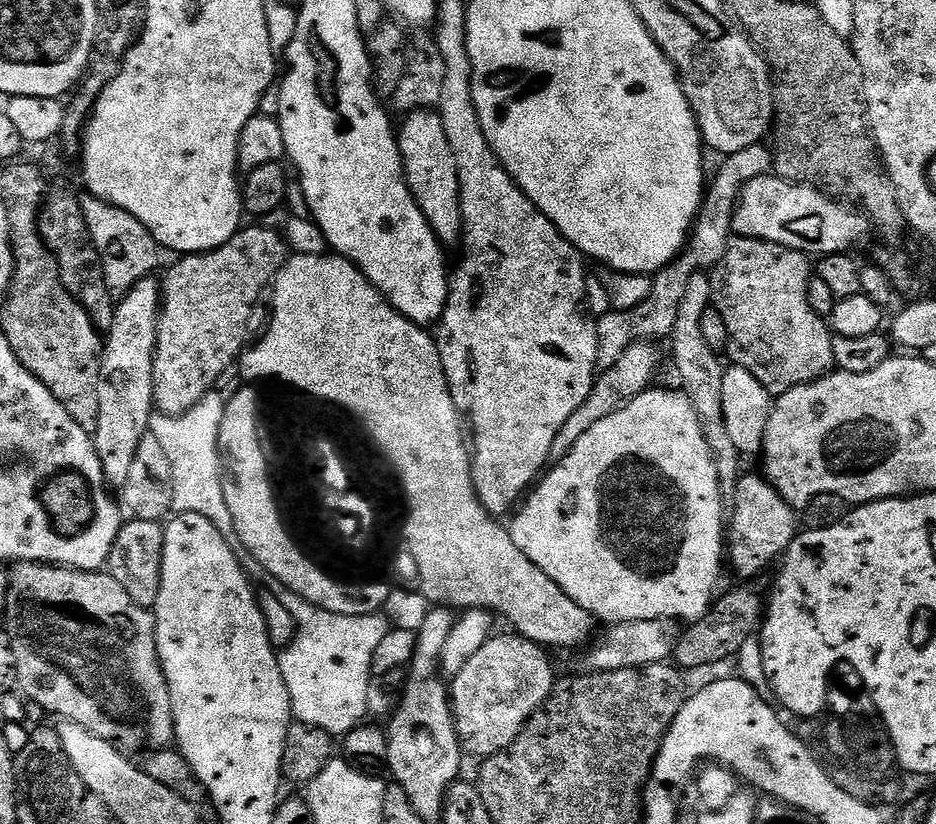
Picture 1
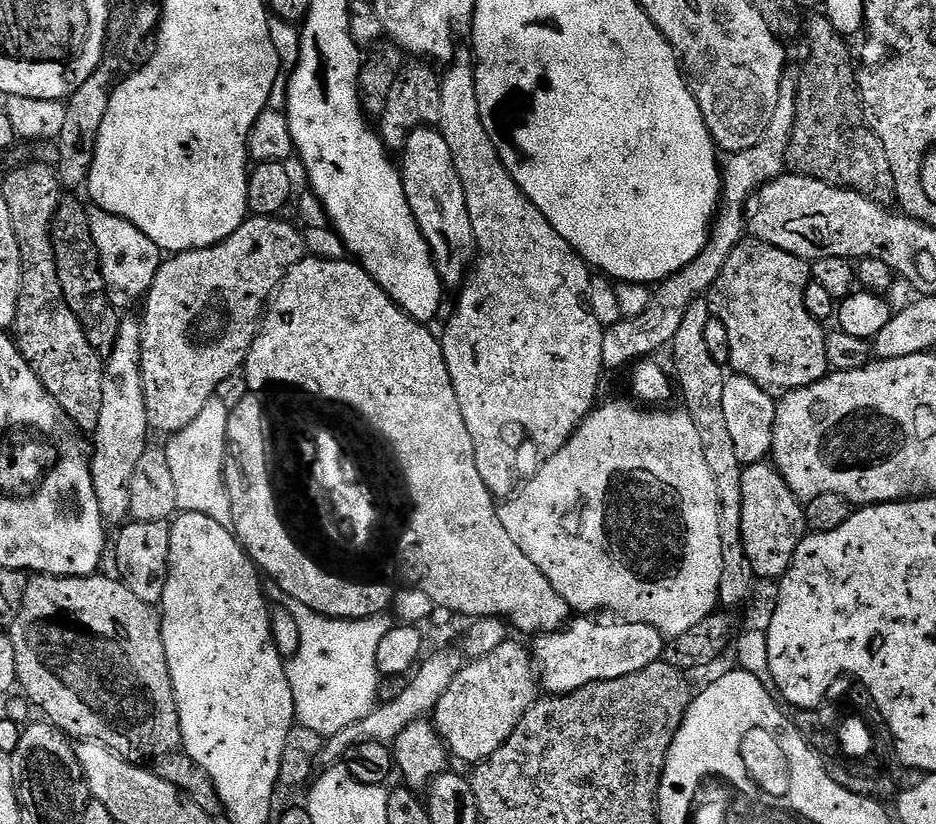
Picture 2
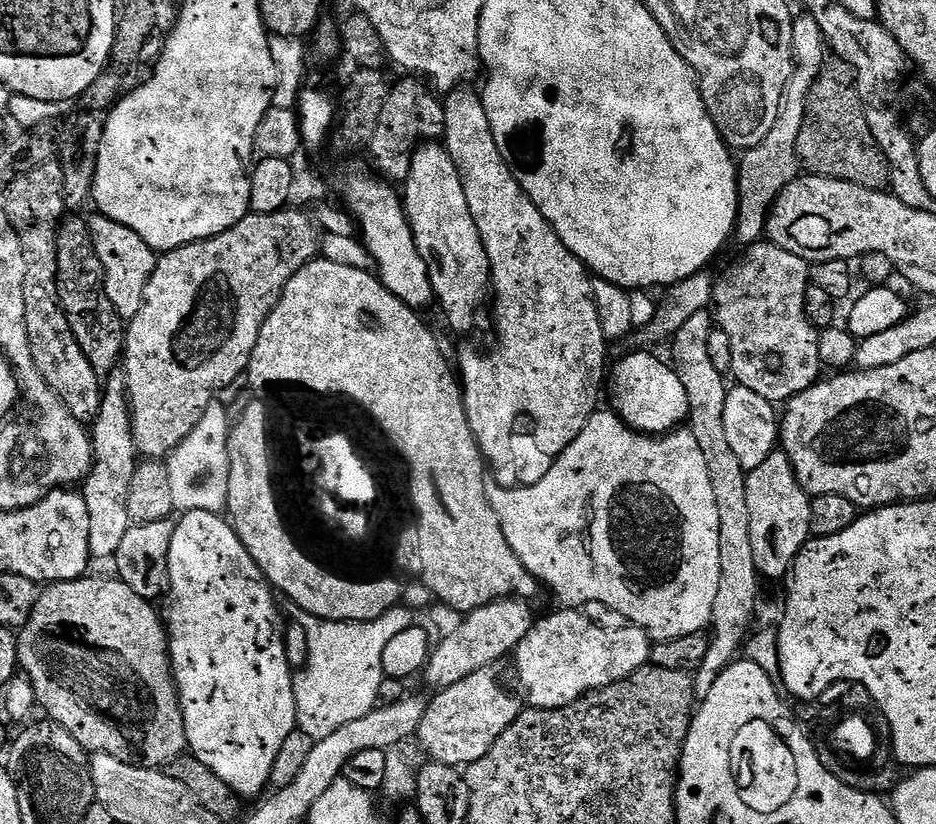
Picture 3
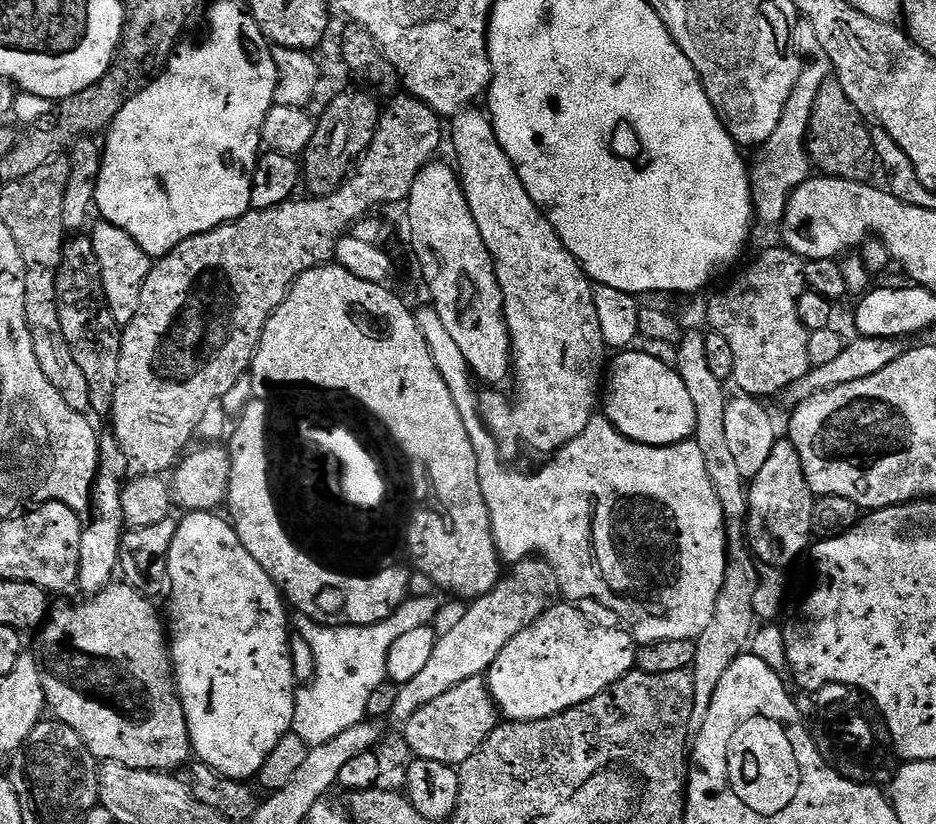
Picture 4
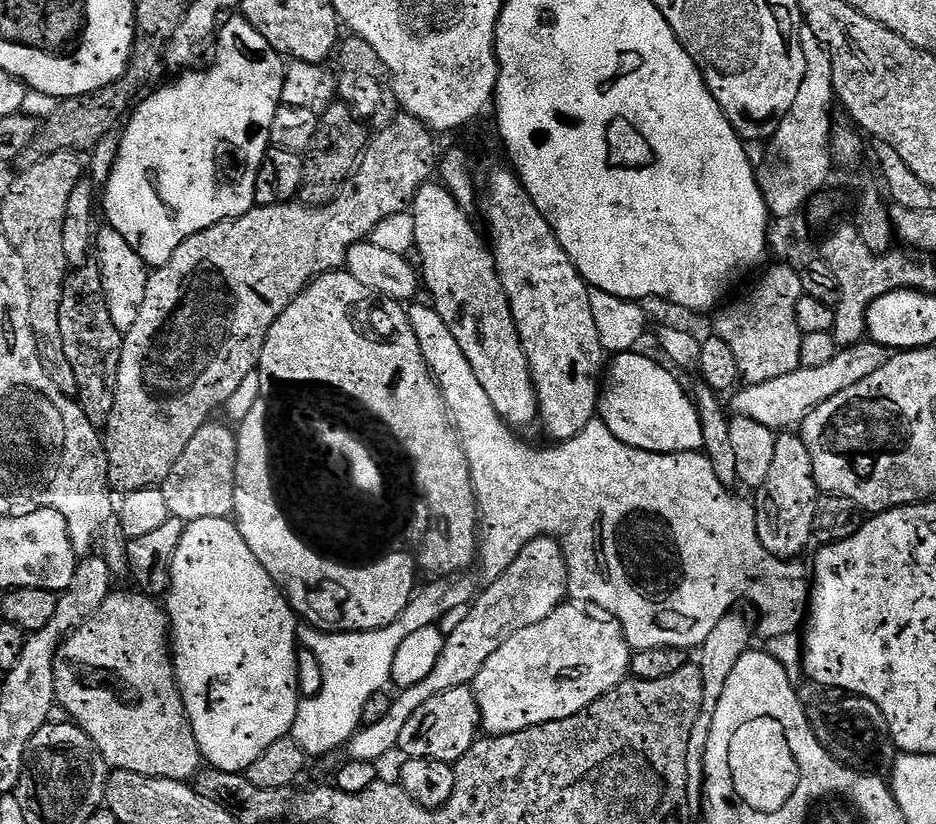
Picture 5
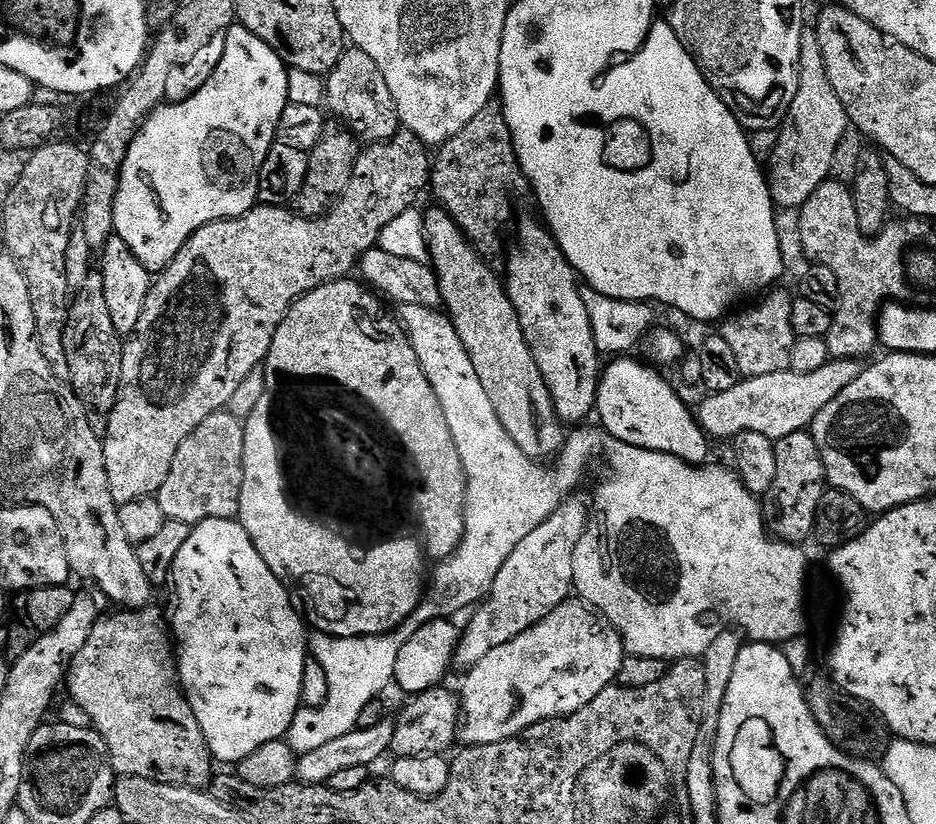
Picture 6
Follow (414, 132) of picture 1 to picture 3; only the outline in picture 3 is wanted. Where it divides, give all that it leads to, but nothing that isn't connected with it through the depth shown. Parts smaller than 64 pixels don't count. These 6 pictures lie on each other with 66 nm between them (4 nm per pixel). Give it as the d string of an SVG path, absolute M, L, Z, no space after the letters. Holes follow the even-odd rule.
M425 142L417 148L410 162L410 174L402 182L402 199L418 254L428 267L432 295L435 303L440 303L449 326L456 332L472 332L487 320L489 323L483 304L490 300L490 260L486 258L478 226L474 226L470 206L466 206L466 190L462 190L458 166L454 166L454 158L450 158L443 143Z

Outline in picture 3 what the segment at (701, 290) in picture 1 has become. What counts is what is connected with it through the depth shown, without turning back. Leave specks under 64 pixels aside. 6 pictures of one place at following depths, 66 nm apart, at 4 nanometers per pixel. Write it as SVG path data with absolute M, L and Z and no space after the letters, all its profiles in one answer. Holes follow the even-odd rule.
M711 311L698 312L687 319L670 340L670 363L678 374L688 399L686 424L706 458L706 471L710 473L710 486L714 486L714 503L718 506L718 558L722 562L722 574L718 578L718 595L714 598L706 658L702 658L694 673L696 695L700 698L710 694L710 686L714 686L716 679L741 655L754 628L752 619L756 616L756 603L760 600L762 583L758 562L754 562L754 549L750 547L746 473L726 438L726 422L722 422L722 414L726 414L729 385L724 384L725 373L718 371L710 359L709 339L713 327Z

